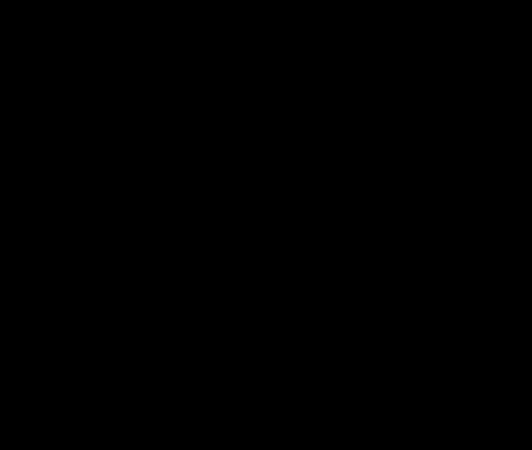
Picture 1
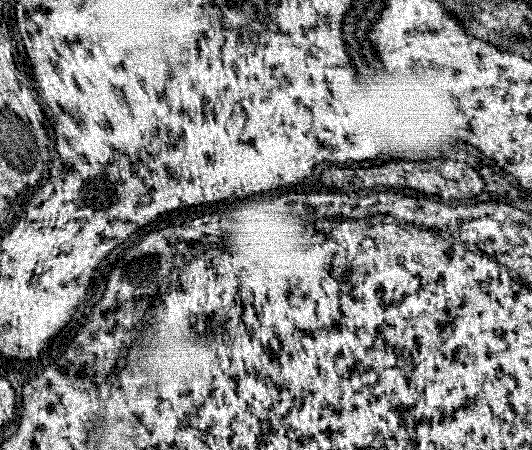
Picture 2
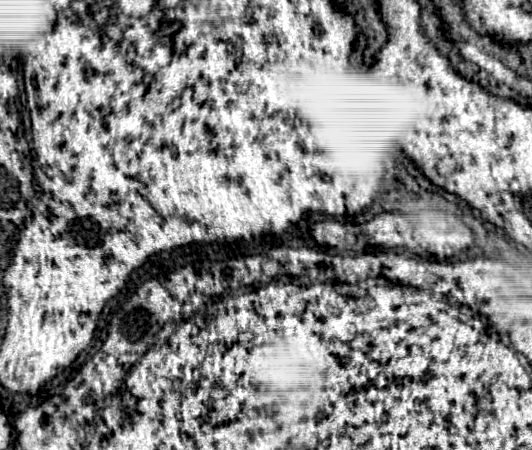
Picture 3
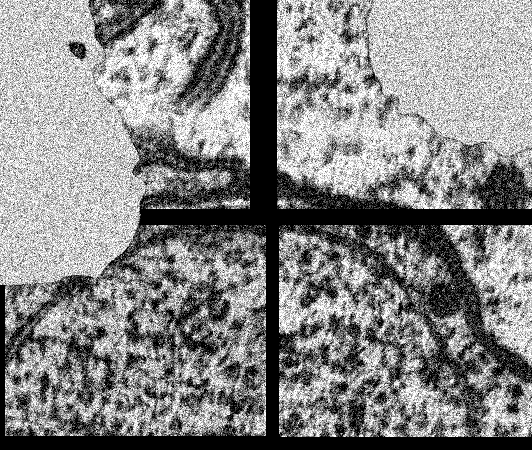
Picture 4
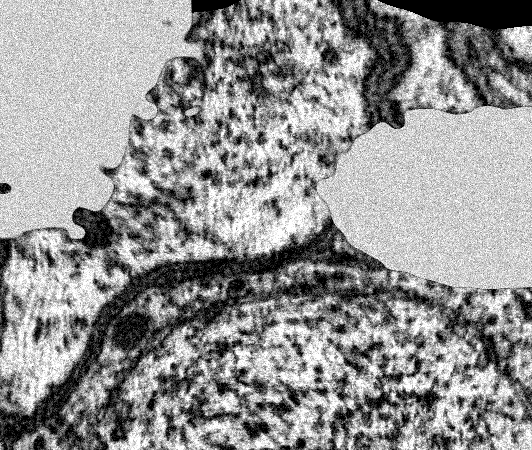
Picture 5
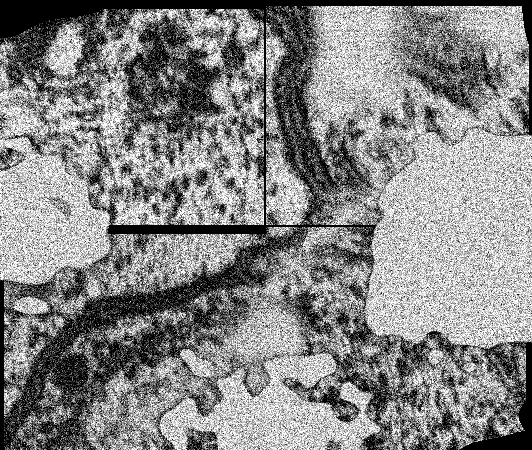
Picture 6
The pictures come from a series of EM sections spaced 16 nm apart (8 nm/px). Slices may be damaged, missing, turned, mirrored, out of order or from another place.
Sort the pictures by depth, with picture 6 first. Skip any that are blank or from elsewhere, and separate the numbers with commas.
6, 2, 5, 3, 4

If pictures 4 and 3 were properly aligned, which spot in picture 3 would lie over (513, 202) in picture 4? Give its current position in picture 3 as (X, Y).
(75, 238)

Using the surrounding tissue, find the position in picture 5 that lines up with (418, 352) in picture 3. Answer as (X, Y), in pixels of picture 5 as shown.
(425, 370)

